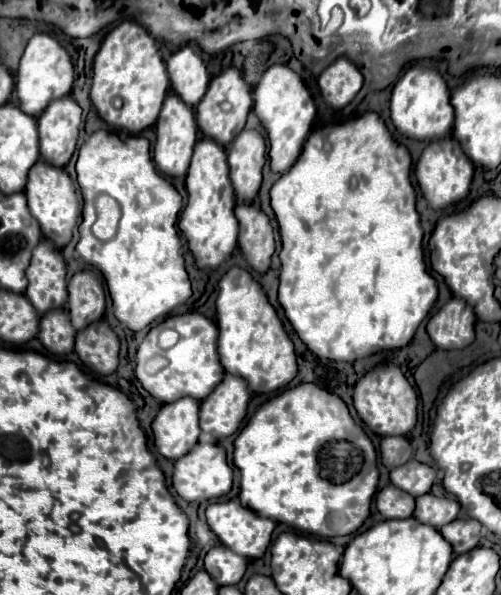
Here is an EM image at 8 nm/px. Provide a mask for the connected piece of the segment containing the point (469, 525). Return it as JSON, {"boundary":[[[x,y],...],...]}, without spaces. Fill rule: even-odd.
{"boundary":[[[457,518],[453,520],[453,524],[445,524],[445,528],[441,528],[439,532],[453,546],[453,554],[459,556],[473,550],[479,544],[479,528],[481,524],[477,520]]]}

